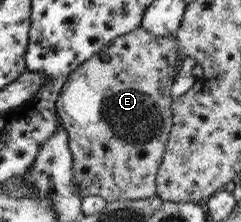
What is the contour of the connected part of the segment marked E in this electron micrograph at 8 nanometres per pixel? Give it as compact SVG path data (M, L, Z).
M143 26L138 27L123 36L115 38L108 45L103 45L102 49L93 56L90 56L85 62L82 62L65 80L65 84L59 91L56 101L56 114L62 122L62 127L66 130L68 136L69 148L72 152L74 167L72 168L74 180L78 186L80 196L101 196L106 202L124 201L131 199L146 199L147 197L156 196L156 174L157 169L162 161L162 156L167 149L168 136L173 126L172 109L173 95L171 88L176 79L176 58L178 57L178 48L176 38L173 35L166 37L156 37L154 34L148 33Z

